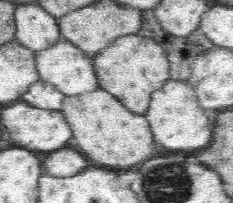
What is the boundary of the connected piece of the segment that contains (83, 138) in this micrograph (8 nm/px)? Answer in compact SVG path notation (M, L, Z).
M93 90L82 93L82 96L68 96L64 99L60 112L74 132L76 148L98 164L110 168L130 168L152 158L154 154L154 138L148 120L124 108L106 90Z

